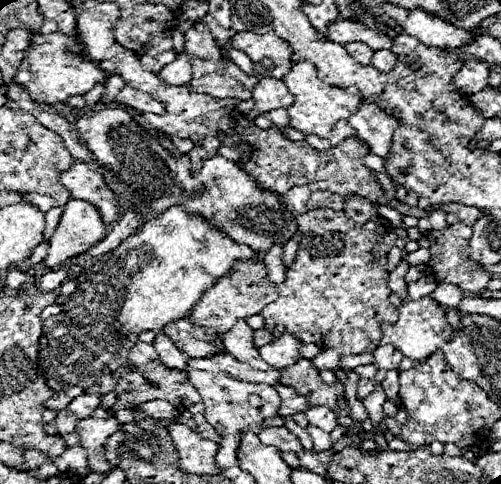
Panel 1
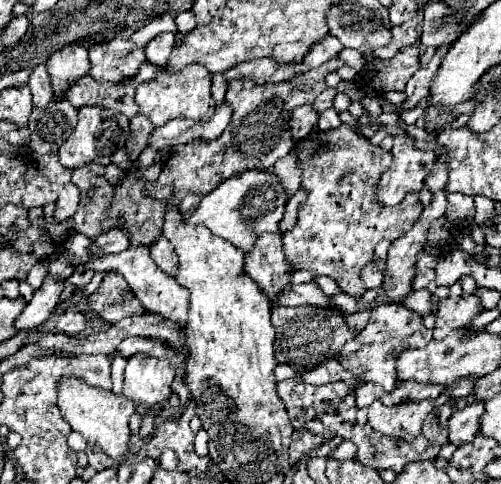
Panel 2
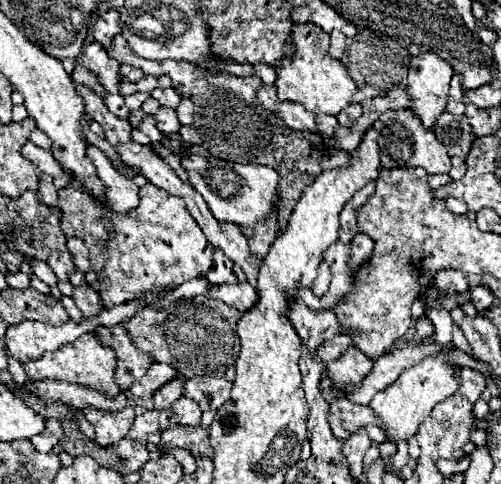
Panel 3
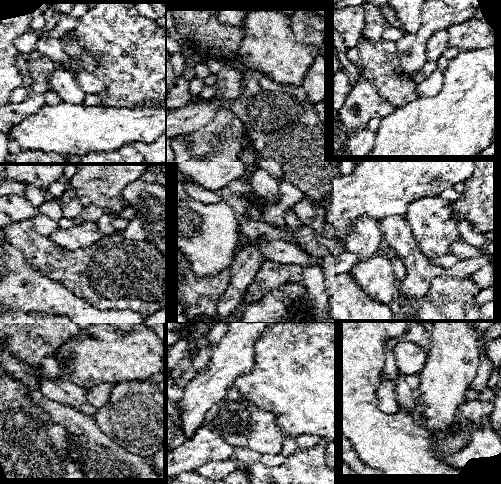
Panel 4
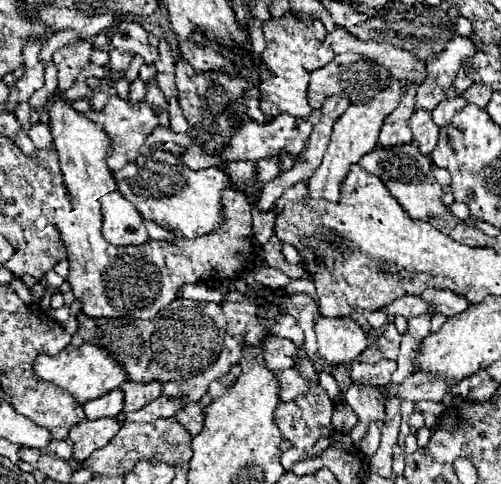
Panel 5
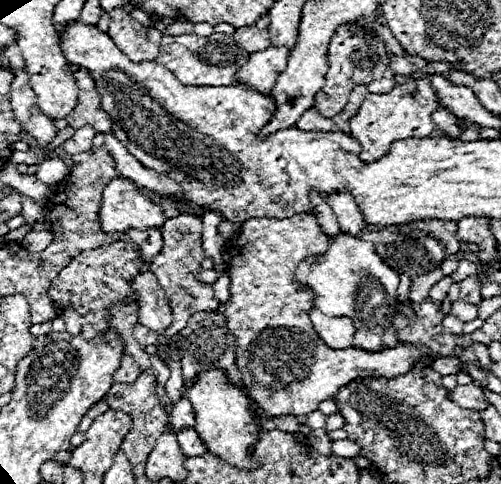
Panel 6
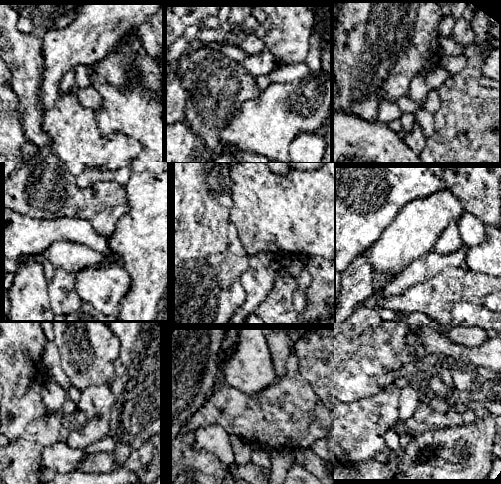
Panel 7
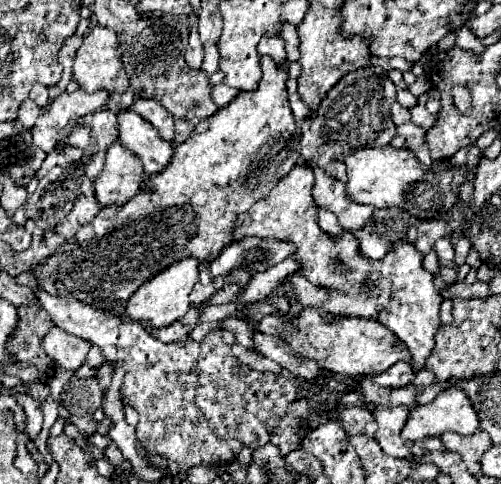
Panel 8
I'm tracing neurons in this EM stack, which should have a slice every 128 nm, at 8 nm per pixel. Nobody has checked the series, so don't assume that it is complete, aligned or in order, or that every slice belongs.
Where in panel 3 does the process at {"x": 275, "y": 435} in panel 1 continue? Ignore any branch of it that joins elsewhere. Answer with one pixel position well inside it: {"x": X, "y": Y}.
{"x": 12, "y": 306}

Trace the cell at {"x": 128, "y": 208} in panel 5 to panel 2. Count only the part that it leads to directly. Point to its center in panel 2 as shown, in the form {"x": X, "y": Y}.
{"x": 410, "y": 166}

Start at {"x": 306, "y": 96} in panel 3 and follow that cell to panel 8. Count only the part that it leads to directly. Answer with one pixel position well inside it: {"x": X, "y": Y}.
{"x": 247, "y": 19}

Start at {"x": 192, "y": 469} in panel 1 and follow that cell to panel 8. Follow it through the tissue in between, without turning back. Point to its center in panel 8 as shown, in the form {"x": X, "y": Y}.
{"x": 391, "y": 420}

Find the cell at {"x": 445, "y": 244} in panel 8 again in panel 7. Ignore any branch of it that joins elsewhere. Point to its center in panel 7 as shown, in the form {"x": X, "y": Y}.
{"x": 389, "y": 111}

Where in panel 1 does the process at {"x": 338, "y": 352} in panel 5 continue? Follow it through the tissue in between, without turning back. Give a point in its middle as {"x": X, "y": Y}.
{"x": 79, "y": 228}

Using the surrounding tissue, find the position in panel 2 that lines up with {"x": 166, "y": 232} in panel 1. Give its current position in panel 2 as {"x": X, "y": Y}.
{"x": 201, "y": 305}

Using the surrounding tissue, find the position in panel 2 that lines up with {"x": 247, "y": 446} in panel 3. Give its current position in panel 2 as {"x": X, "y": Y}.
{"x": 260, "y": 449}

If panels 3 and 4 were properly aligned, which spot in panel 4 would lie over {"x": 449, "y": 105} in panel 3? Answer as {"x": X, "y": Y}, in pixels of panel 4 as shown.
{"x": 211, "y": 478}

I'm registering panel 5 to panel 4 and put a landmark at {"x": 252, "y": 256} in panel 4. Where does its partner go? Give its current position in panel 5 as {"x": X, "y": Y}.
{"x": 253, "y": 233}

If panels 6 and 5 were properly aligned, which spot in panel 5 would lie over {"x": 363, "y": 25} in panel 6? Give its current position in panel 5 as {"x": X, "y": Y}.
{"x": 368, "y": 42}

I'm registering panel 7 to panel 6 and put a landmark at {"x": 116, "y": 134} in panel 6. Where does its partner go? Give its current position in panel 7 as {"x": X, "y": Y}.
{"x": 194, "y": 405}

